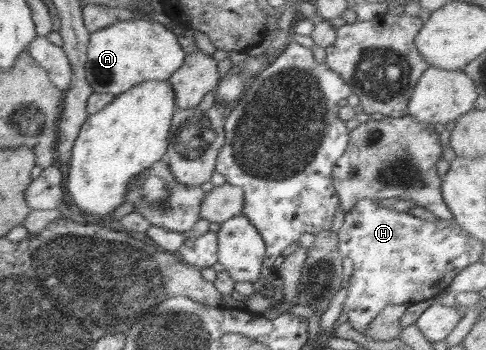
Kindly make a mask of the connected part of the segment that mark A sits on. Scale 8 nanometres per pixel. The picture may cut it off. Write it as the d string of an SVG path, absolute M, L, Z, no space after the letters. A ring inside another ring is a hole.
M133 18L117 21L108 27L90 32L85 63L85 79L94 93L111 93L117 96L144 80L168 81L170 75L182 65L186 54L178 42L177 35L160 22Z

